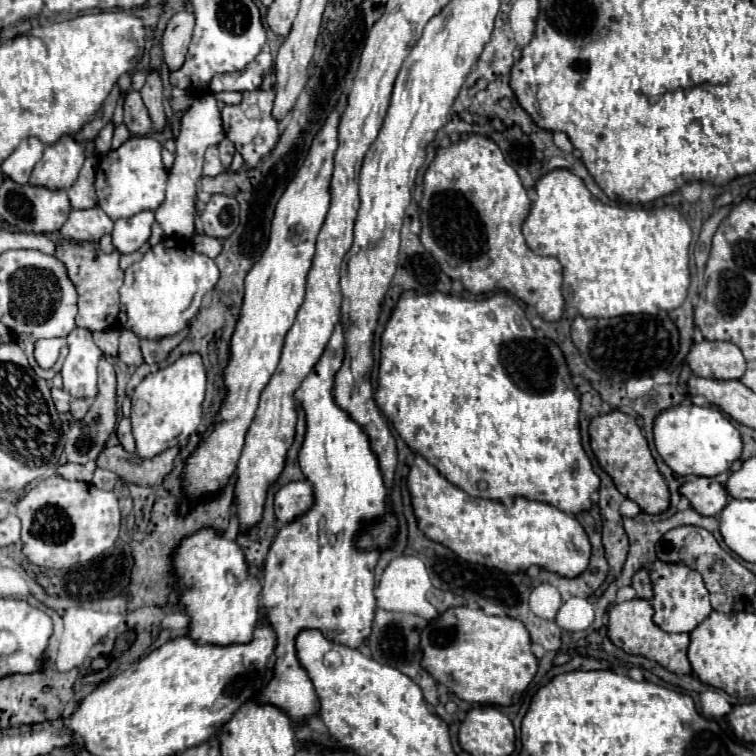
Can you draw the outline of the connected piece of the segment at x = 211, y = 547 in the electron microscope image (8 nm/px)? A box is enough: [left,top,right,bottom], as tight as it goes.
[173,529,261,645]

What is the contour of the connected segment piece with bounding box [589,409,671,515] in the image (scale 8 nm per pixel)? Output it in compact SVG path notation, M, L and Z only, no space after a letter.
M611 411L607 415L599 415L589 425L591 435L591 449L597 455L599 465L613 477L617 489L637 501L645 513L663 513L669 507L669 487L663 475L657 469L657 463L649 451L647 439L641 433L641 427L637 425L637 419L623 413L623 411Z

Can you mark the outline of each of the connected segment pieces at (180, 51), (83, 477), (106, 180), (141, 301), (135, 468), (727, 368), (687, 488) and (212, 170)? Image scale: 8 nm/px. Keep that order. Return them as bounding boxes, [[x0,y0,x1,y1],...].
[[163,9,195,71],[57,463,93,483],[95,137,167,219],[121,237,219,339],[97,445,179,485],[687,341,747,379],[681,477,729,515],[203,147,223,177]]

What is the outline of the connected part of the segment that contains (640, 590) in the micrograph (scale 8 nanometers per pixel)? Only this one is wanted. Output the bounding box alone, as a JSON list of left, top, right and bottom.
[631,569,653,599]

